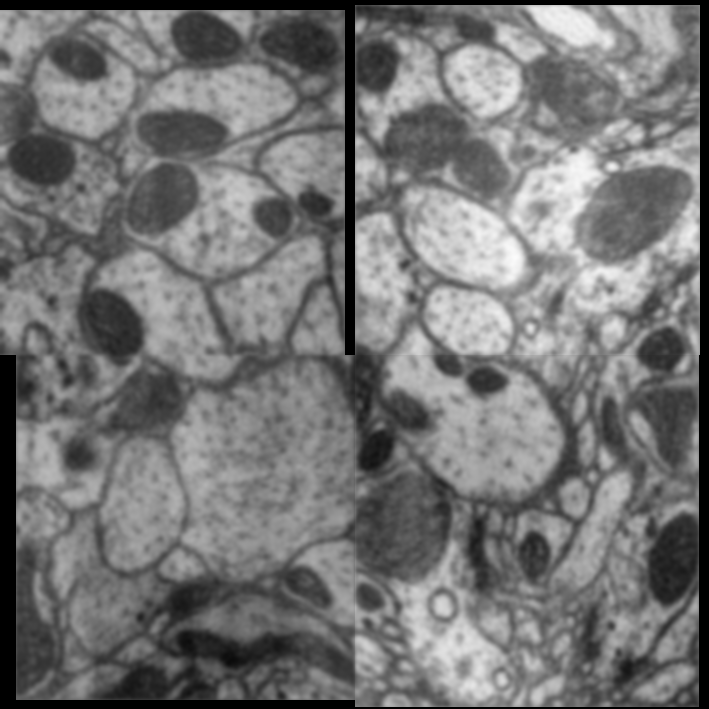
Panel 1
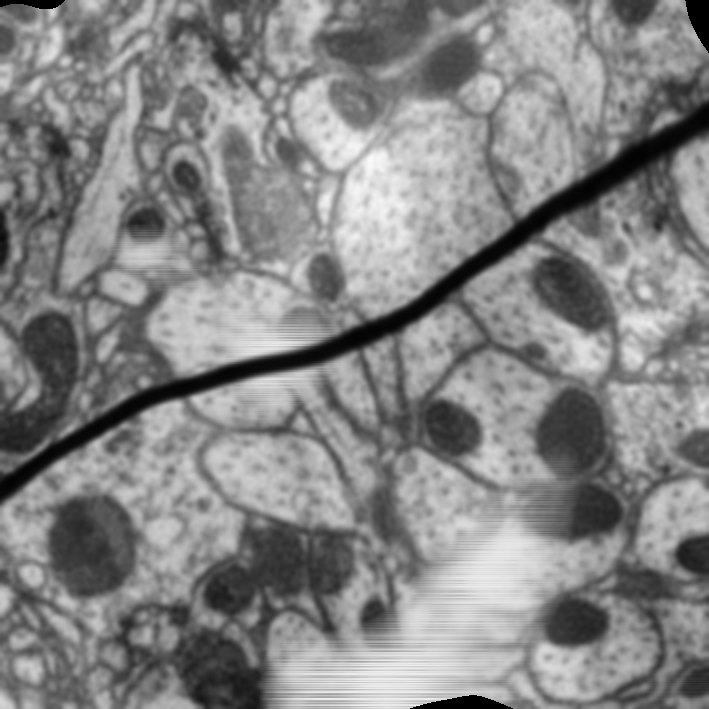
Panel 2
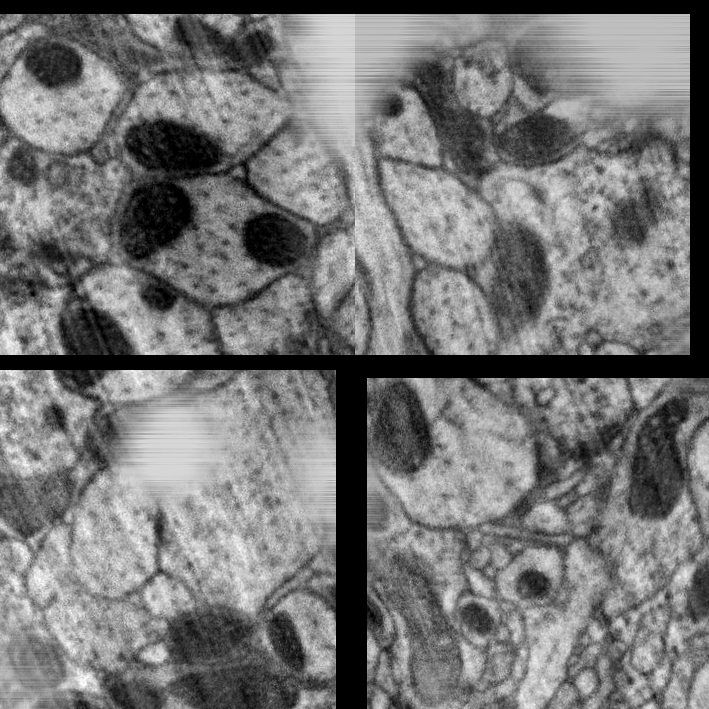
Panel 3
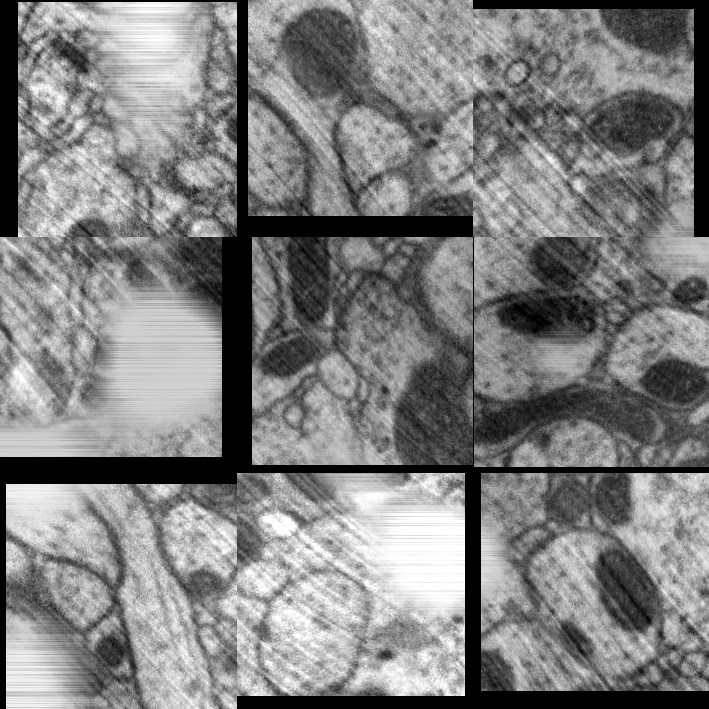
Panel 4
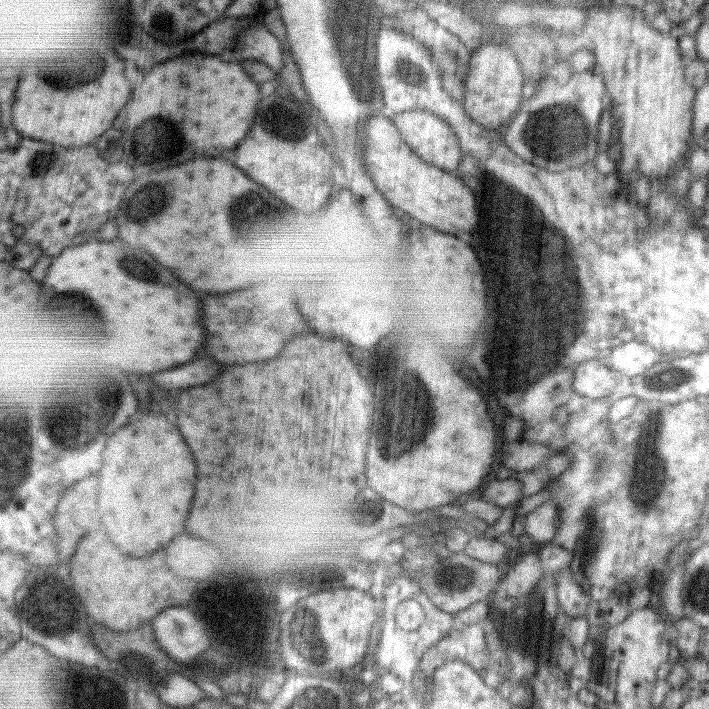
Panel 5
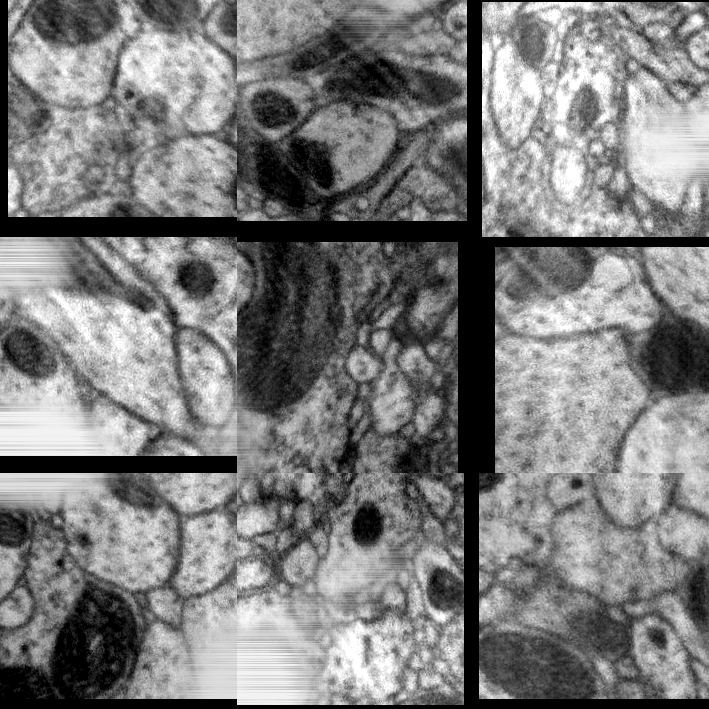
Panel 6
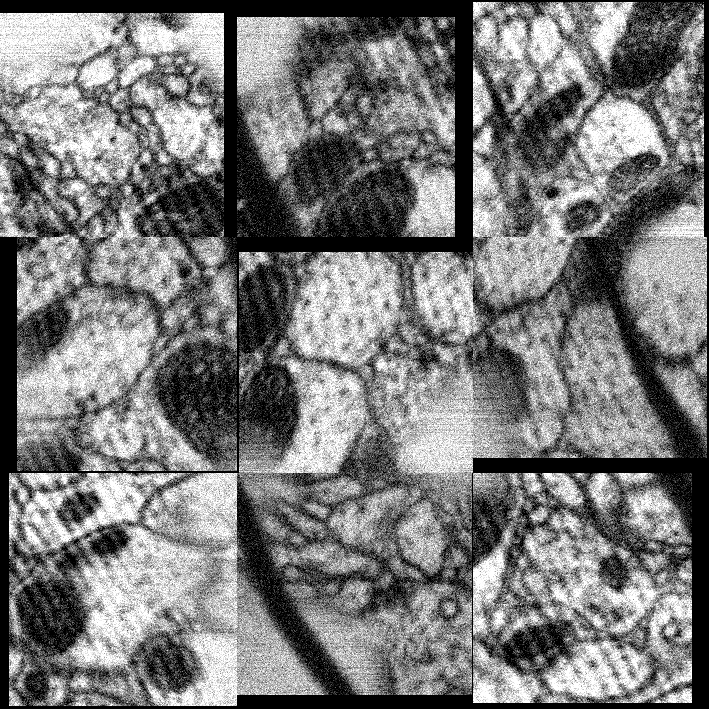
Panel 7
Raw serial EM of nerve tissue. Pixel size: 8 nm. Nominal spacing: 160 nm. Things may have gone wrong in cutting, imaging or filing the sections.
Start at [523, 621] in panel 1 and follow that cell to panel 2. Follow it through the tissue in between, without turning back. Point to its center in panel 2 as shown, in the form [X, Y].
[150, 151]

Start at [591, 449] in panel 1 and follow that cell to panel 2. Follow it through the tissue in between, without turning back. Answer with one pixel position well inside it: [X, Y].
[99, 313]

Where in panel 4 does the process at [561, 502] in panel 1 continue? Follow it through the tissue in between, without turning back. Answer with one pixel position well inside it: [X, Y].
[206, 233]

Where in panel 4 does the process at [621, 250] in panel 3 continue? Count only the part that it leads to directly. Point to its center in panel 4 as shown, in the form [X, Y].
[614, 13]

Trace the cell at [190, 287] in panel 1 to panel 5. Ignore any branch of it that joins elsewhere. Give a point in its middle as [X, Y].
[105, 299]

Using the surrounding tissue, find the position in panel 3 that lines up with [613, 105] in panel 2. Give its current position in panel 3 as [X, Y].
[17, 558]

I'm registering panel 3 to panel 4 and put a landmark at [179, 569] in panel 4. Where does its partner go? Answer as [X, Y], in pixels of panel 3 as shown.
[317, 152]

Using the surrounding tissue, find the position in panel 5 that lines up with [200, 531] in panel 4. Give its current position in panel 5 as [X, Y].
[300, 176]

